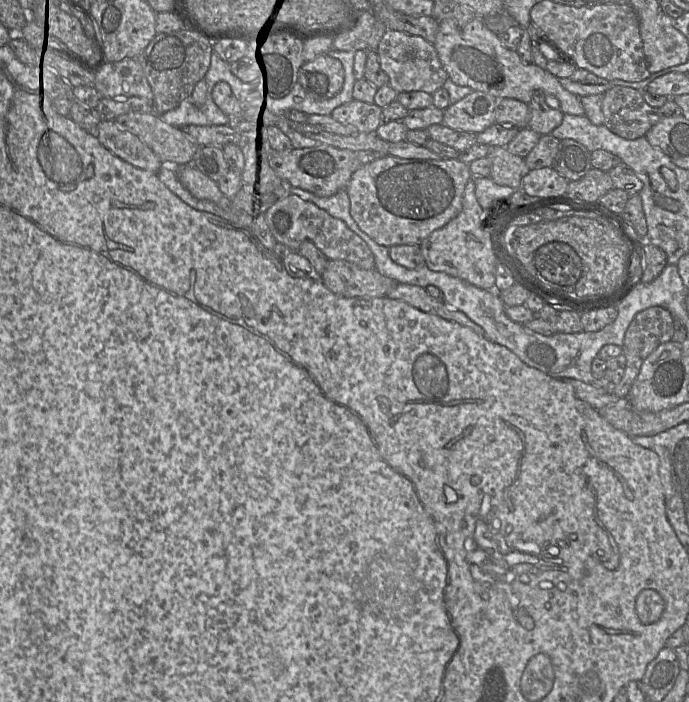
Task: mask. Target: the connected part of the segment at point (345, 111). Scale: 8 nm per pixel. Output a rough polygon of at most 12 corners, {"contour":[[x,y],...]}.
{"contour":[[356,99],[331,116],[361,133],[384,123],[381,107]]}

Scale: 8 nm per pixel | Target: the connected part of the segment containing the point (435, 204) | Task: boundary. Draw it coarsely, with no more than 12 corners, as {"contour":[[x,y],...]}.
{"contour":[[386,155],[346,186],[380,245],[420,245],[461,212],[459,159]]}

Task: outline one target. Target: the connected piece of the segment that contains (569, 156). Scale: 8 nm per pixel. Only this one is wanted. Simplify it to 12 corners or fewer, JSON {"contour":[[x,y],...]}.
{"contour":[[560,140],[552,167],[568,181],[592,168],[591,153]]}

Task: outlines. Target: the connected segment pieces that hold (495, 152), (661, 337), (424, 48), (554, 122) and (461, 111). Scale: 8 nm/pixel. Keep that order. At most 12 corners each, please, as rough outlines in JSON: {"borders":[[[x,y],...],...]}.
{"borders":[[[490,147],[490,178],[521,188],[530,171],[507,147]],[[652,306],[628,326],[625,373],[607,389],[625,398],[644,360],[672,340],[673,317]],[[388,29],[380,66],[397,93],[432,95],[448,79],[434,45]],[[543,91],[528,104],[528,128],[541,136],[560,126],[564,115],[548,106]],[[473,90],[442,123],[479,134],[495,123],[498,99]]]}

